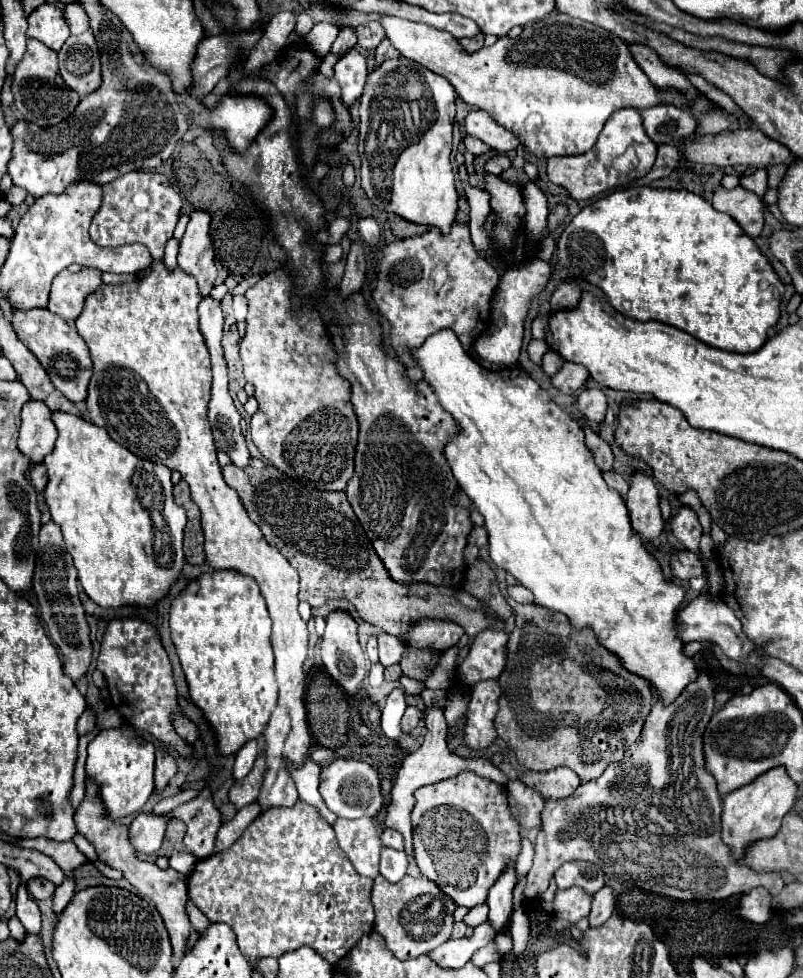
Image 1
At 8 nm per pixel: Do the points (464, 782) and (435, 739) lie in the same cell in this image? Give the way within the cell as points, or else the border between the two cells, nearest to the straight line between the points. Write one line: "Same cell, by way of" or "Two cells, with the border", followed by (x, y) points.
Two cells, with the border (432, 784), (444, 781), (449, 777), (455, 777), (455, 775), (466, 770), (474, 771), (477, 775), (481, 774), (492, 781)

